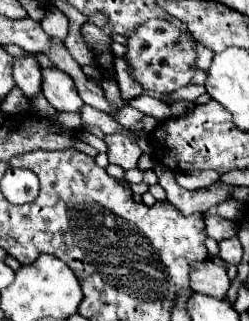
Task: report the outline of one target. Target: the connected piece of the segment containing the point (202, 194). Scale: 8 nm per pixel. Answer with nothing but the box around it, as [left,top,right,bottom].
[152,163,232,215]

